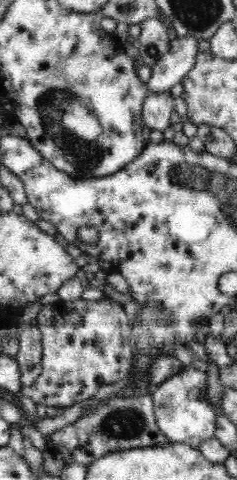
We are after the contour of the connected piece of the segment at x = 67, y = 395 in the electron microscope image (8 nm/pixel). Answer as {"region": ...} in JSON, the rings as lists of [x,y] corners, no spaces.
{"region":[[[83,298],[64,301],[62,299],[43,305],[36,317],[36,327],[42,334],[42,372],[36,382],[24,386],[20,395],[47,407],[68,408],[91,399],[102,386],[122,382],[133,367],[135,339],[133,325],[122,304],[103,300],[87,301]]]}

